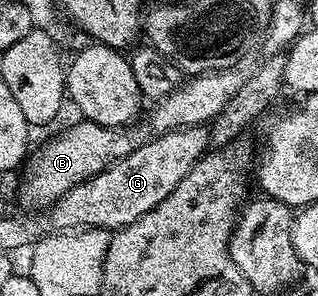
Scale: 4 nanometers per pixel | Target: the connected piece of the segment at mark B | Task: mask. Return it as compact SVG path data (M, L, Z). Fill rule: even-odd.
M78 120L75 126L59 132L50 138L38 151L29 155L24 169L21 171L22 183L18 186L18 198L26 207L34 212L45 211L53 202L60 200L64 192L76 188L84 180L104 172L116 160L136 152L144 141L144 135L138 131L137 125L101 126L95 122Z

